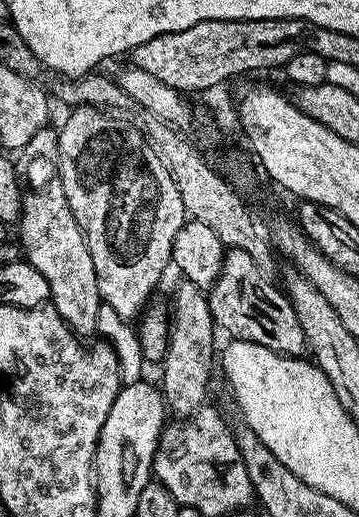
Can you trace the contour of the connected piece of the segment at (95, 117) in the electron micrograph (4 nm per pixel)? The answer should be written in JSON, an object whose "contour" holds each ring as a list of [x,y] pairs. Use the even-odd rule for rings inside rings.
{"contour":[[[92,105],[75,106],[69,113],[71,114],[58,132],[58,178],[62,181],[64,195],[68,199],[68,207],[72,207],[72,215],[76,215],[76,223],[81,227],[84,239],[88,243],[88,255],[92,255],[92,267],[96,267],[96,283],[100,287],[102,304],[112,307],[116,311],[116,315],[120,315],[120,319],[133,322],[141,317],[142,310],[147,308],[148,302],[151,300],[149,297],[153,295],[158,280],[165,275],[166,268],[168,270],[171,268],[172,243],[176,239],[176,231],[180,231],[182,224],[187,221],[188,214],[184,203],[180,203],[180,191],[176,191],[176,183],[172,179],[172,175],[167,171],[165,163],[158,156],[157,150],[141,128],[138,130],[122,120],[125,118],[110,114]]]}

